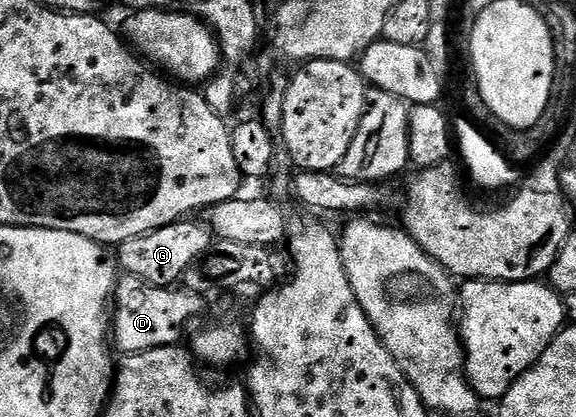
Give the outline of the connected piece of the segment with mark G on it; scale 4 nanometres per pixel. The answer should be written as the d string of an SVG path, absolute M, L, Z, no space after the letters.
M167 221L155 231L145 233L141 237L129 237L129 241L118 244L117 267L120 272L132 275L138 279L144 279L154 287L175 287L178 279L194 265L198 264L212 250L213 236L202 222L191 223L192 221Z

